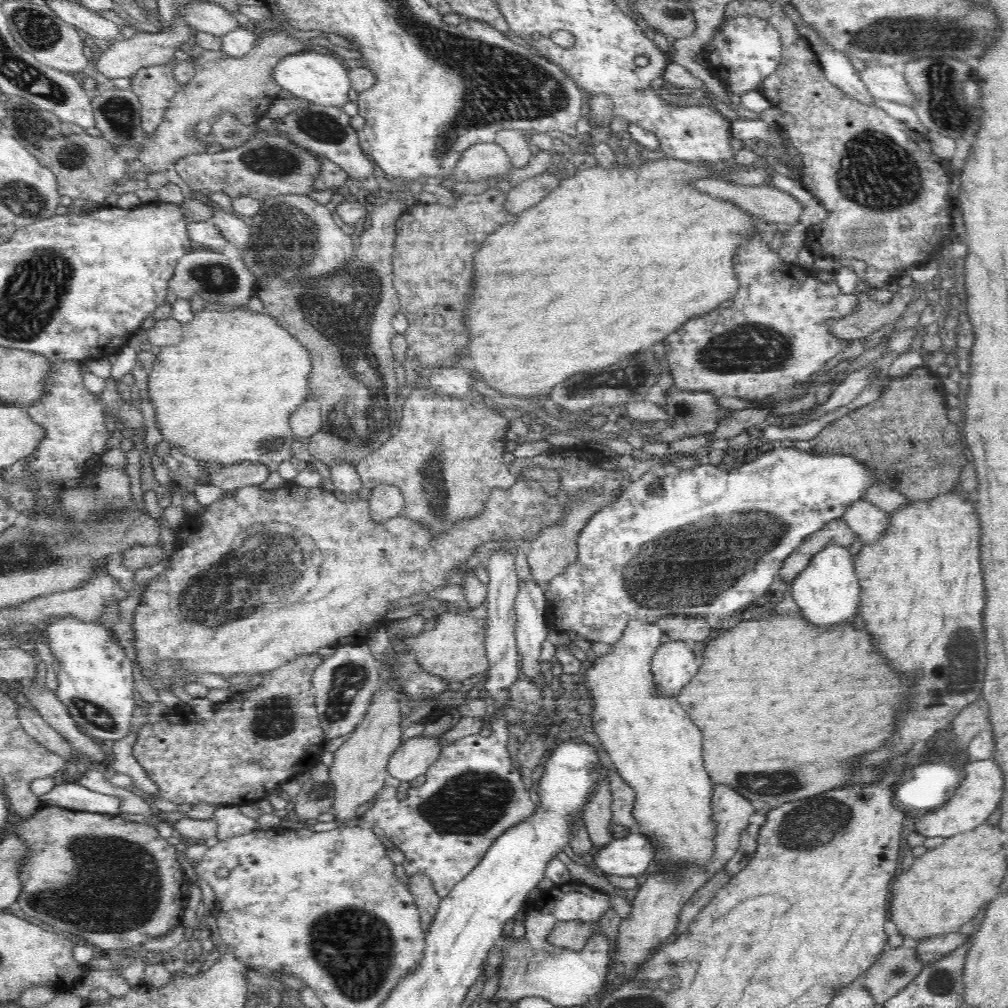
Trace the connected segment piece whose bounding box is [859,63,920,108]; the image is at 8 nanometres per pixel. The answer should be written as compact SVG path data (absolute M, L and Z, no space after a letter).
M866 64L859 72L859 77L865 82L866 88L877 99L889 100L910 108L920 103L906 84L903 71L899 67Z

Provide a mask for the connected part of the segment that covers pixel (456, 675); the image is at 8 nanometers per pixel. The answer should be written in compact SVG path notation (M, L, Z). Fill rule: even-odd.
M485 601L460 615L448 613L438 616L439 621L434 630L422 631L414 637L406 636L404 640L397 640L399 635L390 635L389 639L390 642L403 641L424 672L439 676L444 682L465 682L474 674L482 674L489 669L485 649L486 610Z

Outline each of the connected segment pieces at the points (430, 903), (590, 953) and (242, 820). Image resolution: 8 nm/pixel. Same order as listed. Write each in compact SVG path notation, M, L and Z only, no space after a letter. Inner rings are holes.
M416 874L409 879L408 890L409 893L412 893L413 901L417 906L421 926L424 932L427 933L442 898L438 896L432 882L424 874Z
M569 882L562 885L546 884L540 897L524 910L525 935L514 939L506 935L499 942L502 950L502 962L499 969L499 986L495 1000L502 1004L521 998L542 997L556 1007L583 1005L590 996L602 991L608 966L612 965L610 952L613 946L608 938L594 933L580 952L553 946L549 935L560 922L594 922L613 909L608 894L581 882Z
M236 806L218 807L214 819L218 822L216 837L219 842L232 838L232 836L242 836L242 834L250 834L257 830L256 821L244 816Z

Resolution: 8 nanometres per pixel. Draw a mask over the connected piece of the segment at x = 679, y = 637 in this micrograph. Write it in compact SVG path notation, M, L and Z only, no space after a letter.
M673 615L659 619L655 624L674 641L706 640L710 632L708 622L700 617L684 618L681 615Z

